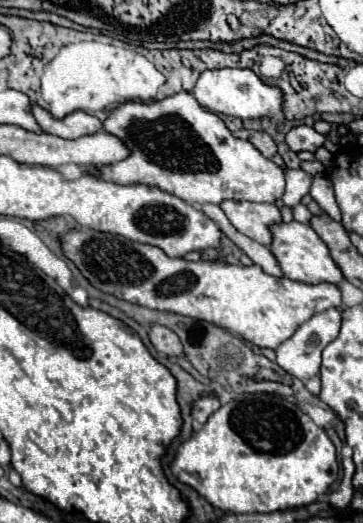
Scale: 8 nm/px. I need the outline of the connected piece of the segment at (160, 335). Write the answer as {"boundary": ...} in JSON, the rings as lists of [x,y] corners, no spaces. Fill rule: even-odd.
{"boundary":[[[158,324],[152,326],[150,328],[150,340],[152,340],[156,352],[160,352],[160,354],[184,356],[184,346],[182,346],[180,338],[172,330],[168,330],[164,326],[158,326]]]}

